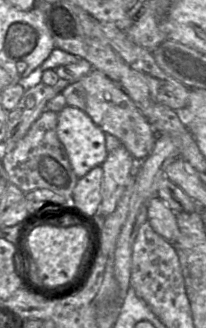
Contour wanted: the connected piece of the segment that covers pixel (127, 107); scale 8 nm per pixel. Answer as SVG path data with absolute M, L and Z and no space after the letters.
M93 69L77 82L67 85L61 94L67 105L81 109L105 133L117 137L137 162L152 152L157 134L123 88L101 71Z

